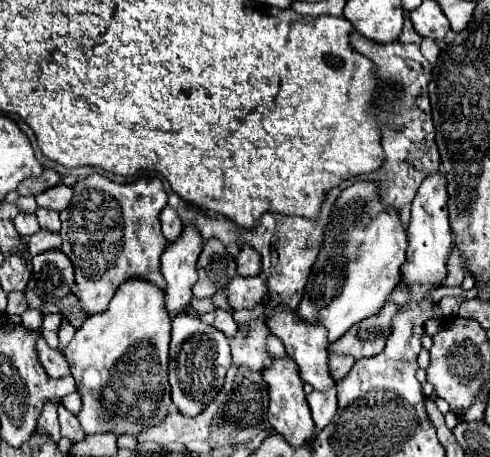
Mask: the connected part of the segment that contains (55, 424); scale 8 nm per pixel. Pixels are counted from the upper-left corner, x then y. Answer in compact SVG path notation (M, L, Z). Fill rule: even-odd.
M51 399L43 405L43 411L39 415L37 421L37 429L41 435L49 435L53 441L59 441L59 421L57 421L57 407L59 407L59 399Z

